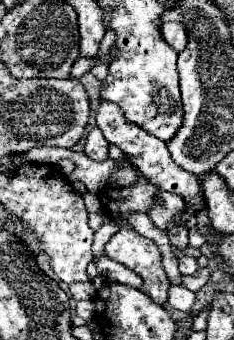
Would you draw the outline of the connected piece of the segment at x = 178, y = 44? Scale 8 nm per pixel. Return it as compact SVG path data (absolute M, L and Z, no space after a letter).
M163 23L161 35L167 45L171 45L175 51L183 51L187 45L187 35L183 23Z

